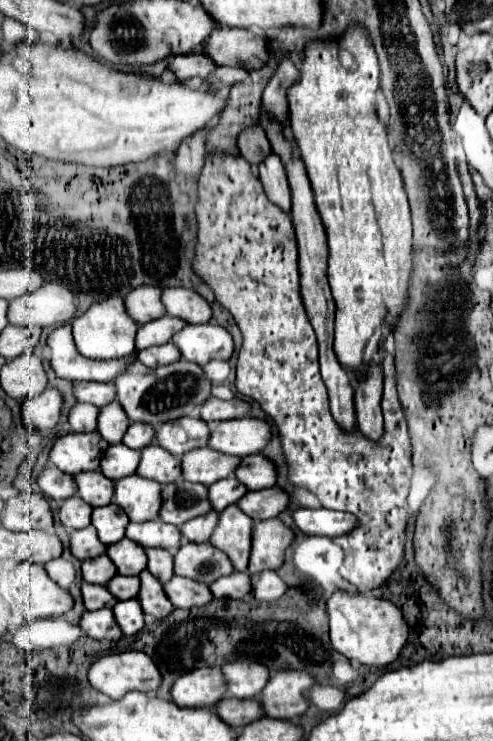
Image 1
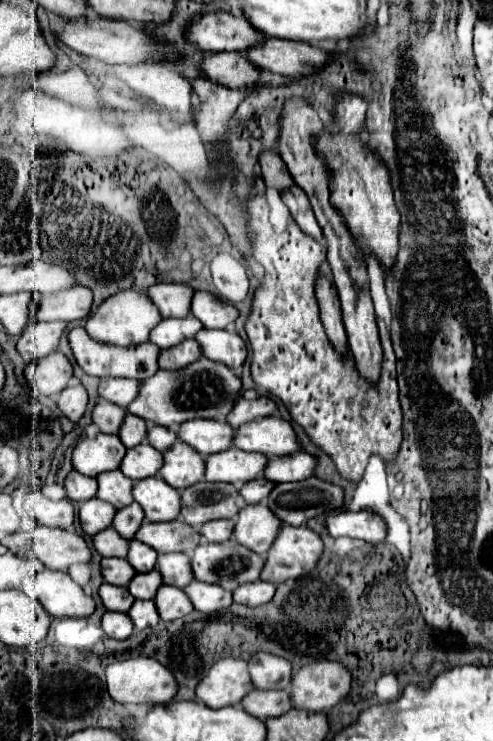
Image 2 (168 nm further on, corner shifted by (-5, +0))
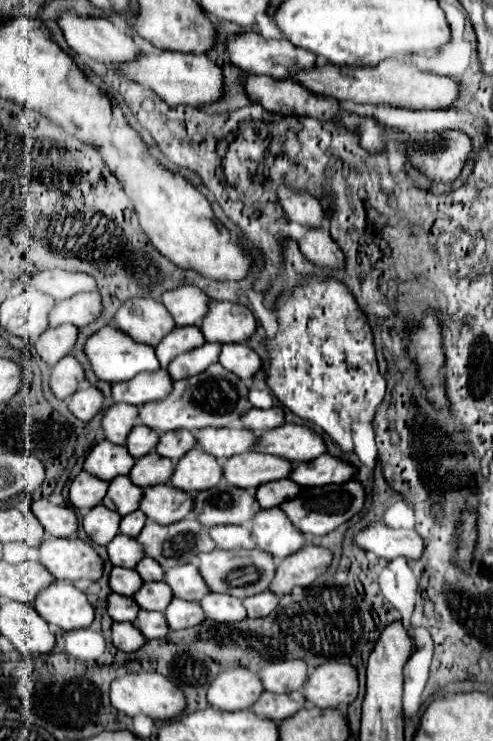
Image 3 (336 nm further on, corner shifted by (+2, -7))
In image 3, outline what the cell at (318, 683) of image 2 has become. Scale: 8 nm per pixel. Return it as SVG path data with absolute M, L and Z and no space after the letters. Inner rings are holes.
M324 663L310 671L308 681L304 685L304 697L308 703L316 707L338 707L340 703L350 705L358 697L358 671L348 663Z

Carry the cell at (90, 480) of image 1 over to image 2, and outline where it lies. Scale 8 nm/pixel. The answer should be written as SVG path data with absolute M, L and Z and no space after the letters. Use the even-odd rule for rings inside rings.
M119 470L101 472L97 476L97 484L99 484L97 498L113 504L117 510L125 508L127 504L133 502L133 496L131 496L131 484L133 484L133 480L123 476Z

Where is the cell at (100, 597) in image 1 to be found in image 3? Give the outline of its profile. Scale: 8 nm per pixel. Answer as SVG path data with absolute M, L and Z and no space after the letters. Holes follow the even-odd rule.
M112 593L108 597L108 613L114 621L128 621L134 623L138 613L140 613L140 605L132 599L132 597L124 597L118 593Z

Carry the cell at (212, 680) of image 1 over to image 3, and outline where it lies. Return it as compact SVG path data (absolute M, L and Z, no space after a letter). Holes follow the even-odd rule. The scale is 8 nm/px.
M246 667L222 671L208 687L208 701L222 711L250 709L262 695L264 687L256 673Z

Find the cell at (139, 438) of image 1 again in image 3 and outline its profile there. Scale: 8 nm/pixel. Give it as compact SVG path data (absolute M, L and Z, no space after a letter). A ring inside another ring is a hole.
M176 429L176 431L170 431L170 433L164 433L160 437L160 443L156 447L156 451L162 455L162 457L168 457L168 459L174 459L180 461L190 449L194 449L198 445L196 437L192 431L188 429Z

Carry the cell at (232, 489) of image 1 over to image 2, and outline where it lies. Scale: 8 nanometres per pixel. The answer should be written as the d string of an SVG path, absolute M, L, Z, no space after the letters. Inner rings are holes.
M255 478L255 480L249 480L249 482L245 482L243 486L241 486L241 490L239 490L239 494L245 498L245 502L247 504L257 504L257 502L261 502L261 500L265 500L265 496L267 496L267 492L271 492L271 488L273 488L275 484L271 484L269 480L263 480L263 478Z

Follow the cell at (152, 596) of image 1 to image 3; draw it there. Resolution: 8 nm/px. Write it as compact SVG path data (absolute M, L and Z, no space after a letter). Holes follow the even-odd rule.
M176 597L172 599L164 615L166 615L170 629L188 629L188 627L200 625L206 619L198 601L184 601Z

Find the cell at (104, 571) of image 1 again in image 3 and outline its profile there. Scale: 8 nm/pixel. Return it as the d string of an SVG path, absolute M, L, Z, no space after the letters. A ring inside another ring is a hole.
M114 567L110 573L110 587L114 593L134 597L134 593L144 585L140 575L134 569L126 567Z

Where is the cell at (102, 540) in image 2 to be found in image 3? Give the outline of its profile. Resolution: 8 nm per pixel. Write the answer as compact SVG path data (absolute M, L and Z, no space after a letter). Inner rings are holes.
M116 535L108 545L108 555L114 565L130 567L134 569L144 559L144 547L138 543L138 539L128 535Z

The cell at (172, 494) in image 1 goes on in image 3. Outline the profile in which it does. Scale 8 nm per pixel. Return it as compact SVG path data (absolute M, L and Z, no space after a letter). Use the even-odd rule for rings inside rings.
M220 481L218 487L196 493L194 513L200 519L200 523L204 523L206 527L214 527L214 525L246 525L246 527L252 527L252 519L260 511L262 511L262 507L252 493L248 493L246 489L234 487L226 481Z

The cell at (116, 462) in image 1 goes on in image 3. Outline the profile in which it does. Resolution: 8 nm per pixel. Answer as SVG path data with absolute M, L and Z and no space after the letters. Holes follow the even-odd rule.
M148 453L136 461L136 467L130 471L132 483L138 487L150 487L150 485L160 485L168 483L174 473L174 461L160 457L158 453Z

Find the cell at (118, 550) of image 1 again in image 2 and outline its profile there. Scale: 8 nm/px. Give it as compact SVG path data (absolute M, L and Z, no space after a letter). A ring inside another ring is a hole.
M131 540L129 552L127 552L127 562L137 572L151 572L155 568L155 560L157 560L157 552L151 546L147 546L139 540Z

